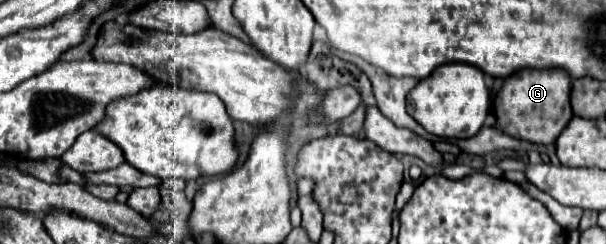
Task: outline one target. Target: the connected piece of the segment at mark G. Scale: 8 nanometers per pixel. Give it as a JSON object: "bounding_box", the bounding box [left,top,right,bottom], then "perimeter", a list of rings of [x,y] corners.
{"bounding_box":[493,68,573,144],"perimeter":[[[523,68],[503,80],[503,86],[497,92],[493,106],[495,106],[497,126],[505,134],[535,144],[553,144],[573,118],[571,76],[561,68],[549,68],[549,70]]]}

